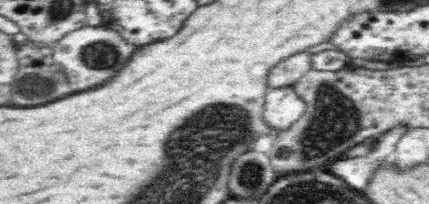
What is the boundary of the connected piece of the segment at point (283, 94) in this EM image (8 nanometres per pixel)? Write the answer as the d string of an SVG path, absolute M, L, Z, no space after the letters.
M294 87L268 89L262 117L266 125L272 127L274 131L288 131L298 119L302 119L304 111L306 111L306 105L294 93Z

